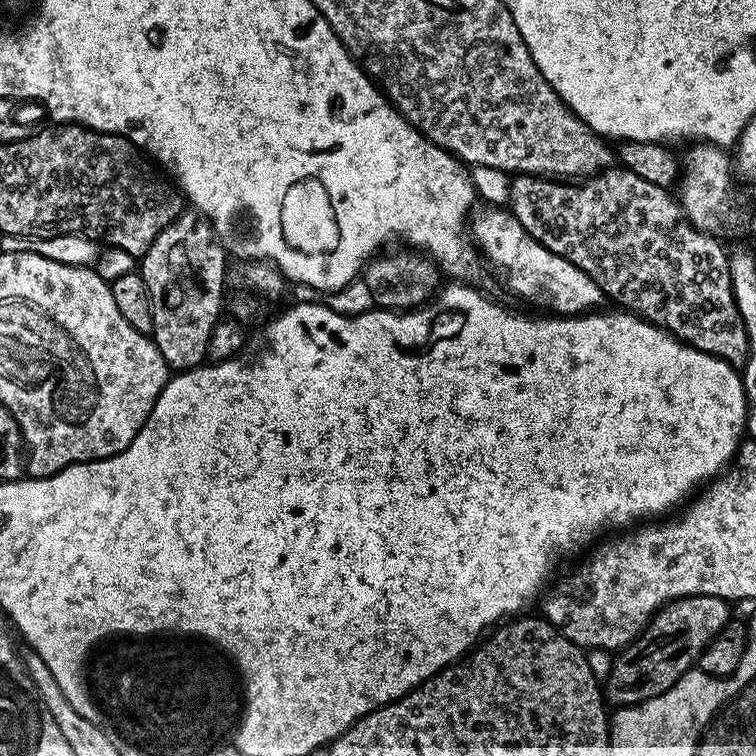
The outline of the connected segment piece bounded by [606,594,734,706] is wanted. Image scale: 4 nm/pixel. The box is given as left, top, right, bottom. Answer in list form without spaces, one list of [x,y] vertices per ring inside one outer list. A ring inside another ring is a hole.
[[[710,594],[687,596],[664,605],[632,643],[615,653],[606,681],[607,699],[611,703],[613,700],[613,705],[627,706],[670,690],[686,673],[693,671],[710,641],[733,619],[732,608],[729,601]]]

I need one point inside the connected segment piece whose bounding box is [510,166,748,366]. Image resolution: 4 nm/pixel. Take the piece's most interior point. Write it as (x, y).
(632, 237)

